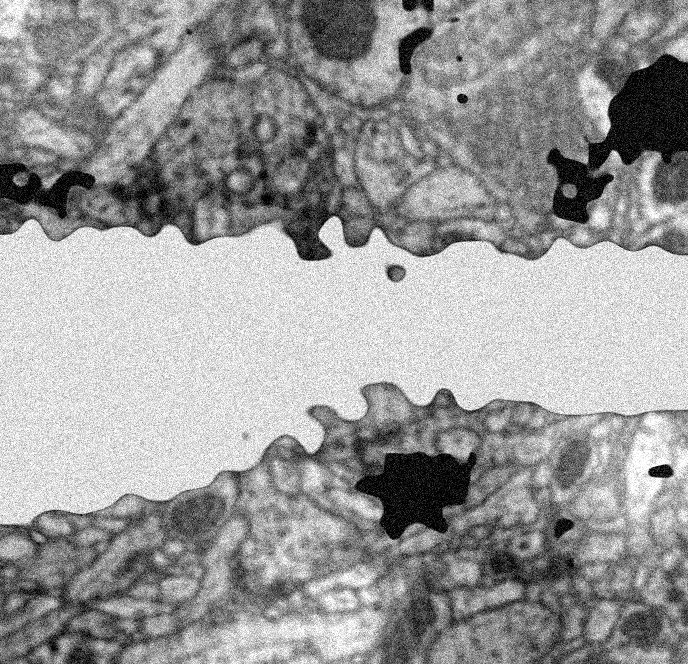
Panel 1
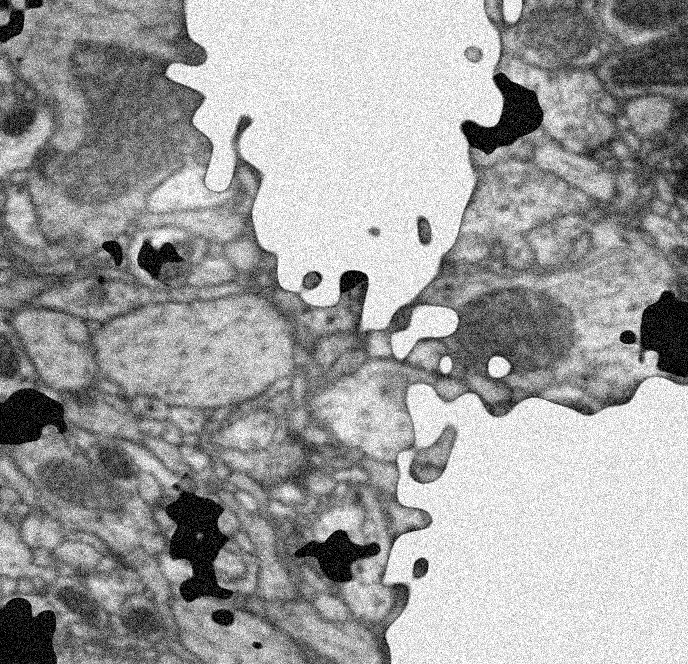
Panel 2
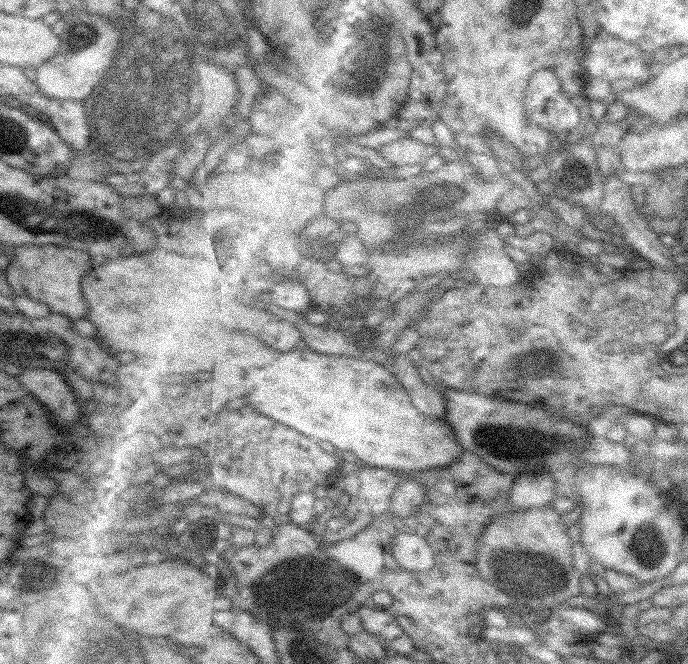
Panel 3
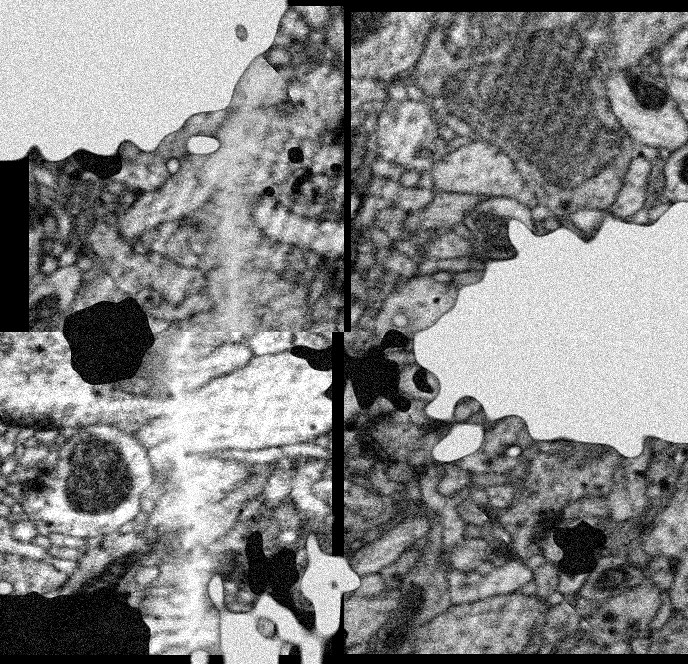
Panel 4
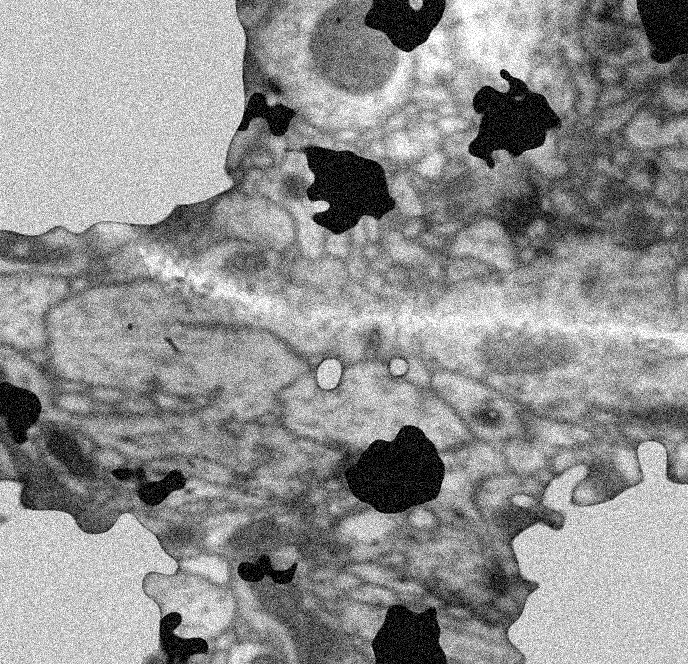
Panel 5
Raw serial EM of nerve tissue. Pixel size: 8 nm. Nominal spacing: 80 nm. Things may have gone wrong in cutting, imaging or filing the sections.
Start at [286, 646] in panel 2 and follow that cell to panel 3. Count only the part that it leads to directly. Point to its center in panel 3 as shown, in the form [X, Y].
[160, 600]

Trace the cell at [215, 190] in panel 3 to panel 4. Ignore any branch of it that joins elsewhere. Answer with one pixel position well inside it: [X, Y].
[481, 167]

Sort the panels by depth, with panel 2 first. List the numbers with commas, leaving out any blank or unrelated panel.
2, 4, 1, 5, 3

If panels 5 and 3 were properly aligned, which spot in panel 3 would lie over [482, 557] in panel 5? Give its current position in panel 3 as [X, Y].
[459, 600]

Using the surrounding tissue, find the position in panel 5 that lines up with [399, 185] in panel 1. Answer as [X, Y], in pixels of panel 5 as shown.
[287, 208]

